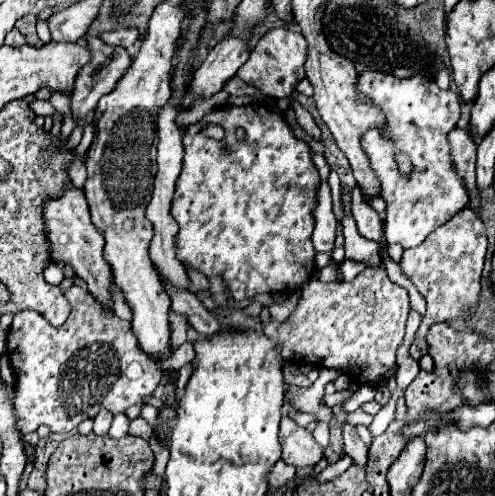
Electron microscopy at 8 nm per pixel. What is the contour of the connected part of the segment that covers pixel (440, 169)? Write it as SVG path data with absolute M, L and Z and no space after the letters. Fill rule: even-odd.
M364 71L358 77L358 91L368 95L388 119L390 137L384 137L386 131L372 129L362 139L362 147L382 183L380 197L388 205L384 227L386 243L400 243L404 249L418 247L436 227L452 219L470 201L464 181L454 171L454 159L448 143L448 133L460 119L460 97L452 89L442 91L430 75L398 79L380 71ZM396 151L410 155L414 165L410 177L396 171Z

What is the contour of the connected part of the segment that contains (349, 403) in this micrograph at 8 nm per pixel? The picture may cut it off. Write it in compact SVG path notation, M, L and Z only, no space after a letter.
M362 385L346 402L344 402L342 410L349 414L357 410L362 404L374 400L375 390L368 385Z

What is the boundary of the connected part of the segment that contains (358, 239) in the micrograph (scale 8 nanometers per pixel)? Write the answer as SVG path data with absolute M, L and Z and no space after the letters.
M346 193L340 195L342 207L344 207L344 217L340 221L342 225L342 235L344 235L344 251L346 251L346 259L354 259L354 261L364 261L368 267L378 267L380 265L380 257L378 257L378 243L376 241L368 241L364 239L358 231L356 231L356 221L352 219L350 213L350 197Z

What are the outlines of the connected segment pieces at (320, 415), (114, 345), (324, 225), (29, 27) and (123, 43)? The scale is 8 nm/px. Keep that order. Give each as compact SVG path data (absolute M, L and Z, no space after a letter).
M320 369L320 377L318 377L318 381L310 389L298 389L298 387L292 385L290 393L286 393L284 403L292 405L296 411L312 413L312 415L316 415L316 419L330 423L334 415L332 415L330 407L326 407L322 403L322 397L324 397L324 385L330 379L336 379L338 375L340 375L338 369Z
M72 285L64 295L72 305L72 313L64 325L52 327L34 310L18 311L10 325L6 353L16 373L18 397L14 401L14 409L16 425L22 433L32 433L40 425L48 425L52 433L70 433L84 419L94 419L100 409L108 409L110 413L124 413L128 407L142 401L142 397L154 393L166 369L178 371L195 357L193 343L187 341L169 359L157 362L152 355L140 349L130 323L118 319L116 315L104 315L104 311L100 311L98 307L100 303L96 303L86 289Z
M322 179L316 191L316 207L312 209L314 217L314 233L312 233L312 243L316 251L330 251L334 249L334 237L336 237L336 227L338 221L332 211L332 197L330 197L330 187Z
M26 15L16 23L16 29L20 29L20 33L26 37L26 43L42 43L36 35L36 21L38 21L36 15Z
M116 29L116 31L102 31L98 37L104 43L112 43L112 47L130 47L132 43L138 41L138 31L136 29Z

